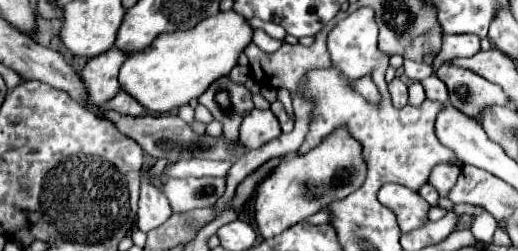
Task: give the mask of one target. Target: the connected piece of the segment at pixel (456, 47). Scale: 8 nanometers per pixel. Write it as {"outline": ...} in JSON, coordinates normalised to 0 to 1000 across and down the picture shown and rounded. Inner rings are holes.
{"outline":[[[905,131],[855,139],[851,203],[840,227],[834,263],[838,291],[857,247],[878,235],[878,227],[909,227],[921,203],[925,203],[925,147],[917,139],[905,139]]]}

